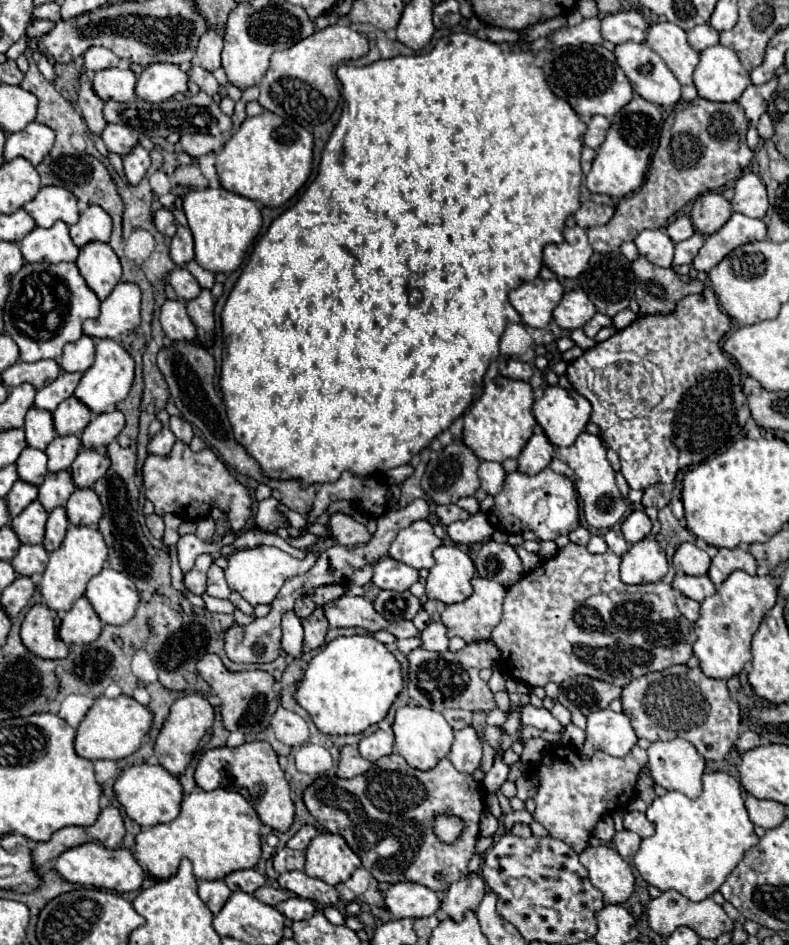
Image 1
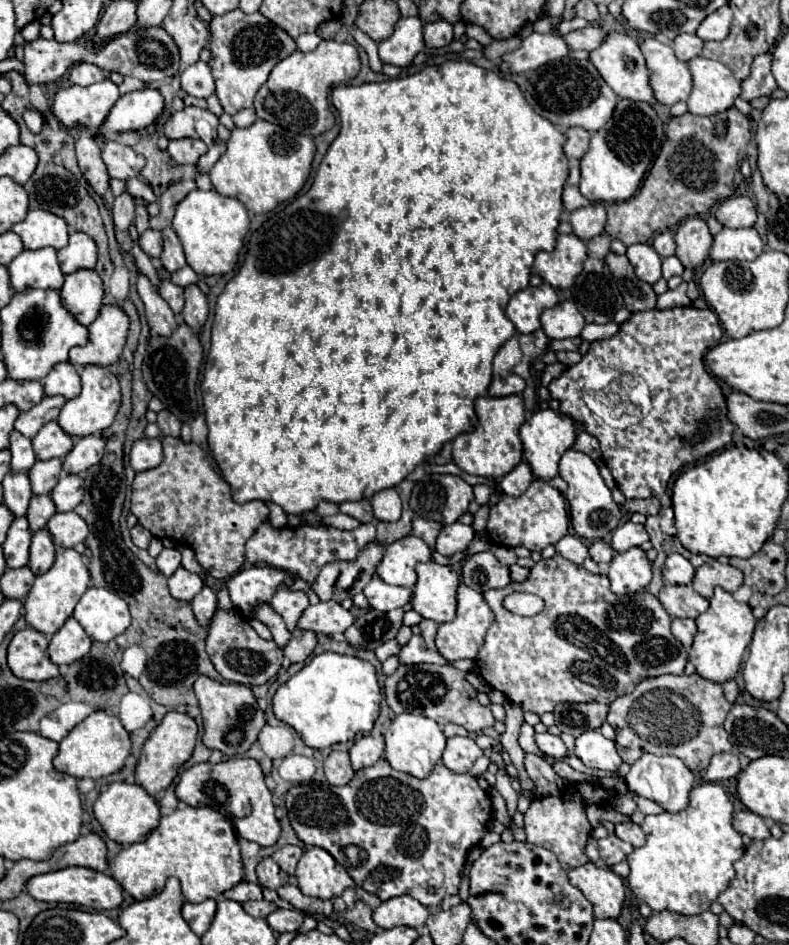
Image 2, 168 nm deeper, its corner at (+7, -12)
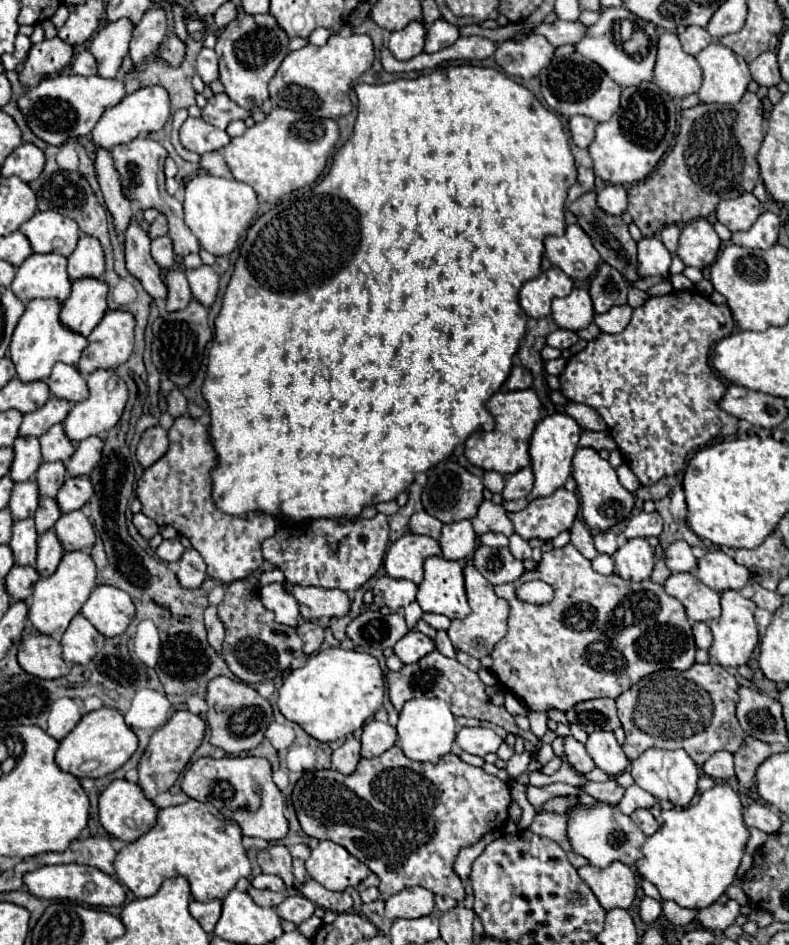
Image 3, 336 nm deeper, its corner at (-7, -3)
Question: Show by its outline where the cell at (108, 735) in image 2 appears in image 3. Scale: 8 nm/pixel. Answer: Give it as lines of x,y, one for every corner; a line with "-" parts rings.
101,707
97,711
85,713
77,723
77,727
59,743
55,763
61,771
67,771
77,779
81,777
99,779
123,767
135,751
137,751
137,737
123,721
123,715
117,709

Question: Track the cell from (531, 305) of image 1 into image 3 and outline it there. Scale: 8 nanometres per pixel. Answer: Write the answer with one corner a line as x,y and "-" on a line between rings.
551,267
539,277
523,283
519,291
519,303
529,317
539,319
551,313
551,301
555,297
567,297
571,289
573,279
567,277
559,267

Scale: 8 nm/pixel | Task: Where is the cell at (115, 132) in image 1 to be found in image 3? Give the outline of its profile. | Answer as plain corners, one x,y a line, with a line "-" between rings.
137,137
127,145
113,147
111,157
113,157
115,169
119,171
123,195
127,195
129,201
137,203
141,211
157,209
161,215
167,217
167,235
173,241
175,255
185,257
189,253
199,253
199,241
193,237
193,233
183,221
183,205
173,195
169,195
165,189
165,175
163,175
163,163
167,159
165,147
149,137

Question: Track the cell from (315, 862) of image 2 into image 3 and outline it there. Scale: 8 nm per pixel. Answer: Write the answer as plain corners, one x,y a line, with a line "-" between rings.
319,841
319,845
305,861
305,869
311,879
329,891
345,891
347,887
357,887
371,873
367,865
363,865
345,847
333,841

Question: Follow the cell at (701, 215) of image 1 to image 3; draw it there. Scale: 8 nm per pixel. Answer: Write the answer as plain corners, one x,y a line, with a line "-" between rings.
695,219
681,229
679,247
675,255
689,267
705,269
715,261
719,245
721,241
713,225
707,219

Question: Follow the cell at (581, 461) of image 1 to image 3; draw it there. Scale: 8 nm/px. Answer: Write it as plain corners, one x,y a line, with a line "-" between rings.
579,447
575,451
571,475
577,481
577,491
581,499
581,515
593,531
611,529
613,525
625,521
631,515
631,509
635,505
635,495
629,493
625,487
621,487
615,469
609,465
609,461
601,459
595,449

